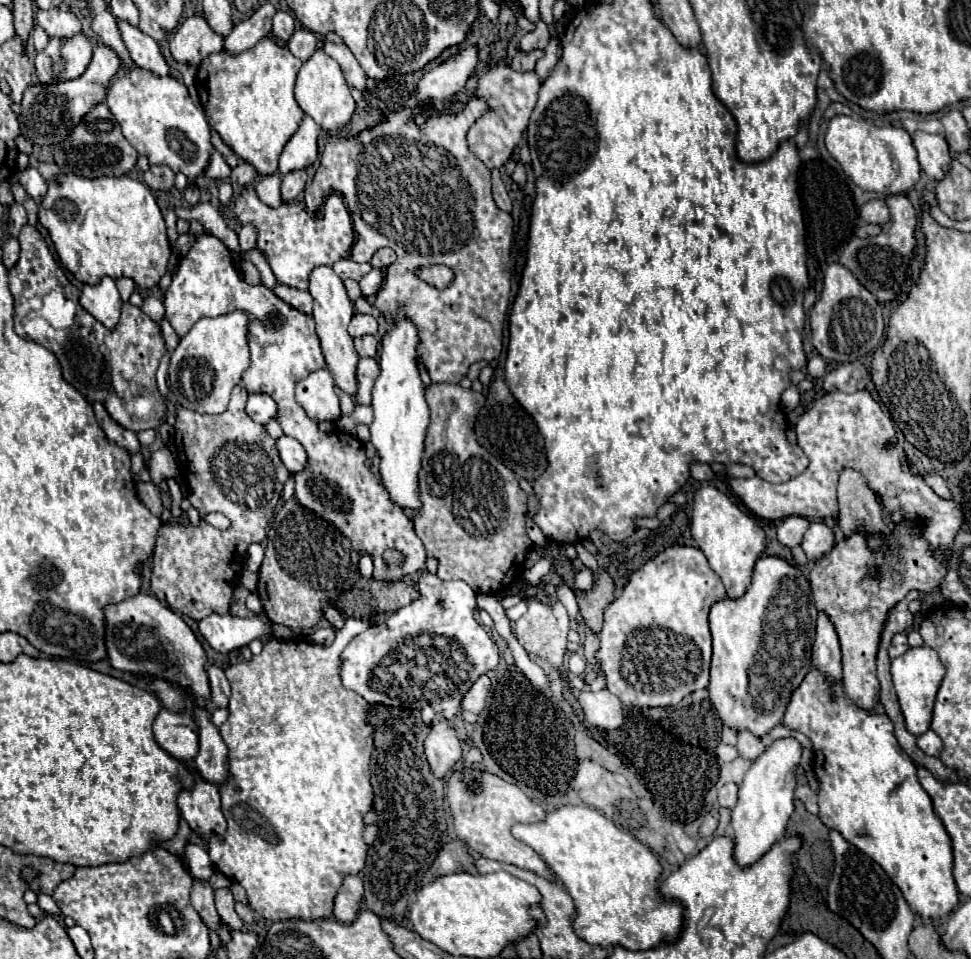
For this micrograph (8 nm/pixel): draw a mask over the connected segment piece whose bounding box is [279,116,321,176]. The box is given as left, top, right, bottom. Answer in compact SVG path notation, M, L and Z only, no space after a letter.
M305 116L299 124L299 130L291 136L285 144L281 158L279 158L279 174L287 174L293 170L301 170L311 166L317 160L317 138L321 134L321 126L311 118Z

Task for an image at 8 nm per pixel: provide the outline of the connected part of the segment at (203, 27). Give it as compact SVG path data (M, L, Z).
M191 16L177 26L169 48L177 62L197 66L205 56L223 50L223 36L219 36L203 16Z

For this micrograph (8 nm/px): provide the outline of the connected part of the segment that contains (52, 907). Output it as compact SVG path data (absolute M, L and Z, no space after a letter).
M39 892L39 894L37 894L37 904L39 904L39 908L41 908L43 912L47 912L47 914L53 914L53 916L59 914L57 904L55 904L53 898L51 898L49 894L45 894L45 892Z

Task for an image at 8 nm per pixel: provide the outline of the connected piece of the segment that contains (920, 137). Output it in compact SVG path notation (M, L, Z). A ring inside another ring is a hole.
M917 130L913 134L913 144L919 154L919 164L929 180L943 180L947 176L947 164L951 164L951 154L947 140L939 134L927 134Z

